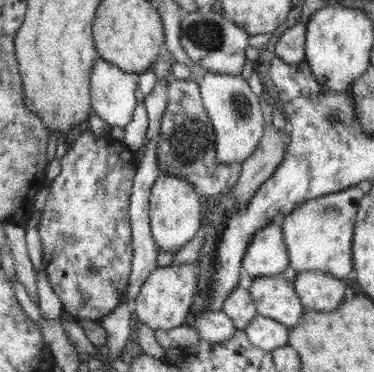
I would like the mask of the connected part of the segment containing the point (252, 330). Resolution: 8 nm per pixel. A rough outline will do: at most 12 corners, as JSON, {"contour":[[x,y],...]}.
{"contour":[[259,314],[244,331],[251,344],[273,351],[288,344],[288,328]]}

